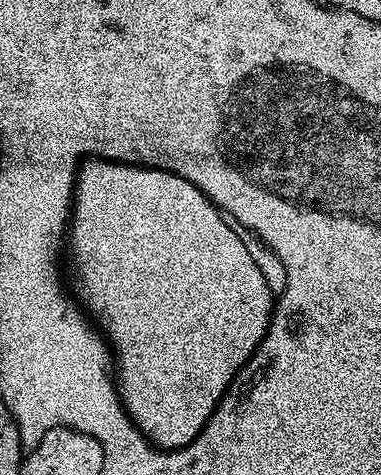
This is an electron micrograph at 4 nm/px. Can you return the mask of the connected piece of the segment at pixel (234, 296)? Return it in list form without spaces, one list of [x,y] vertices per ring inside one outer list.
[[[92,157],[84,160],[78,170],[67,228],[67,255],[68,258],[69,255],[73,258],[73,283],[77,286],[75,295],[111,348],[117,394],[121,397],[121,404],[125,406],[130,421],[145,434],[145,438],[154,447],[160,447],[163,451],[178,451],[197,439],[197,434],[207,425],[207,421],[221,404],[225,390],[240,373],[244,363],[252,359],[254,349],[261,344],[269,330],[275,297],[267,289],[267,281],[263,281],[262,264],[257,264],[257,259],[249,252],[248,245],[236,233],[238,234],[234,224],[200,189],[191,185],[191,181],[172,175],[169,171],[157,171],[153,167],[139,167]]]

